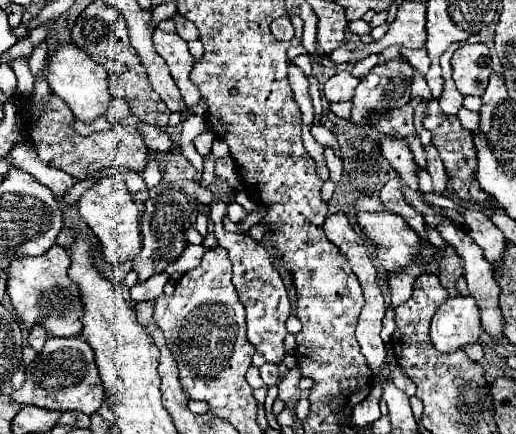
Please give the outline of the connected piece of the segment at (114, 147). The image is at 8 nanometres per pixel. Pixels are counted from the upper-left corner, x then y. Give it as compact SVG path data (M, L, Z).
M54 94L50 96L48 112L30 122L30 134L34 140L34 148L44 164L64 170L78 180L90 178L92 174L96 174L104 168L114 168L114 166L122 166L122 168L128 168L138 174L144 172L150 152L148 152L140 132L134 126L114 126L110 130L94 132L90 136L80 136L72 130L72 122L74 122L74 114Z

